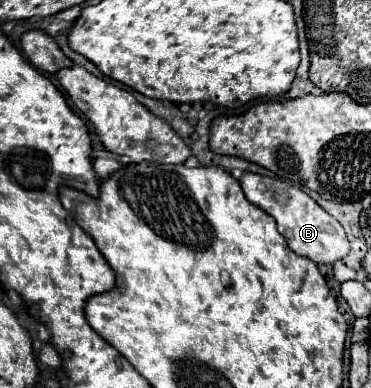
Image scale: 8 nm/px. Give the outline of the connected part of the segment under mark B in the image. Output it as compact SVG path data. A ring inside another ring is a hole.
M250 172L242 174L240 184L246 198L276 220L278 232L286 238L288 248L294 254L312 258L312 262L316 264L334 264L350 252L350 242L344 234L344 228L330 214L326 214L304 190L290 186L278 178L250 174Z

